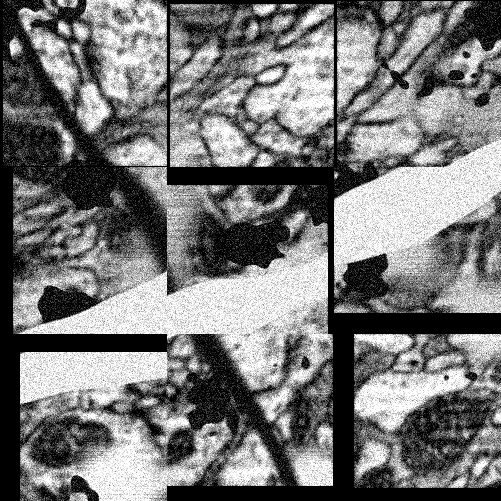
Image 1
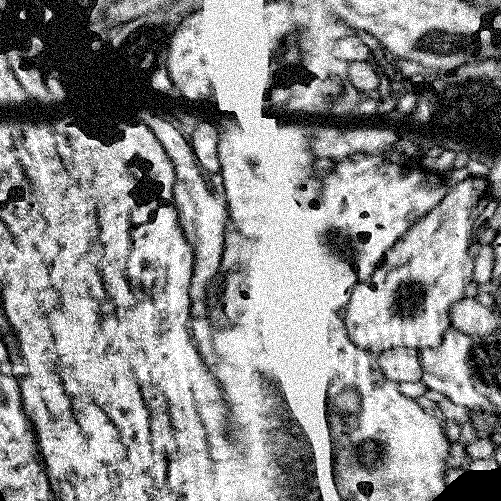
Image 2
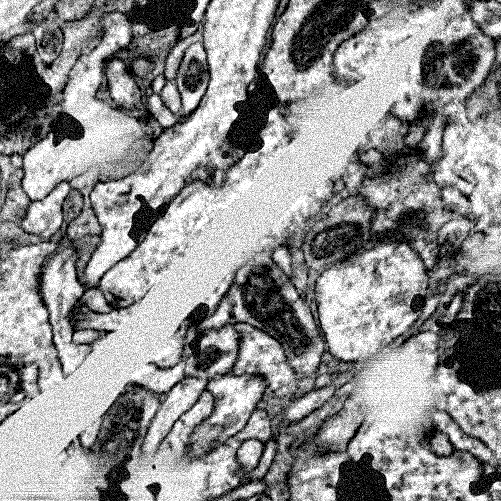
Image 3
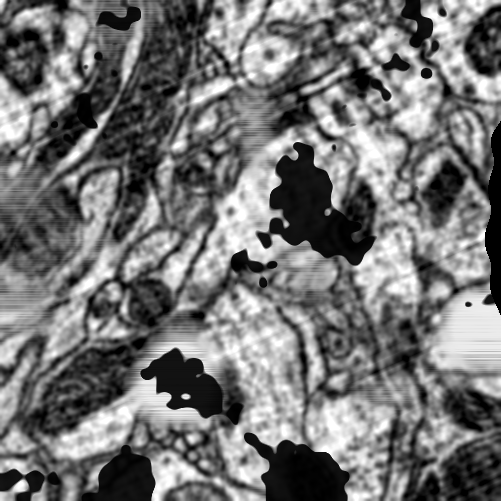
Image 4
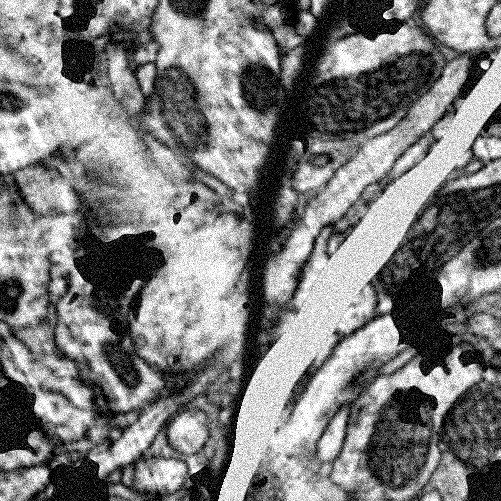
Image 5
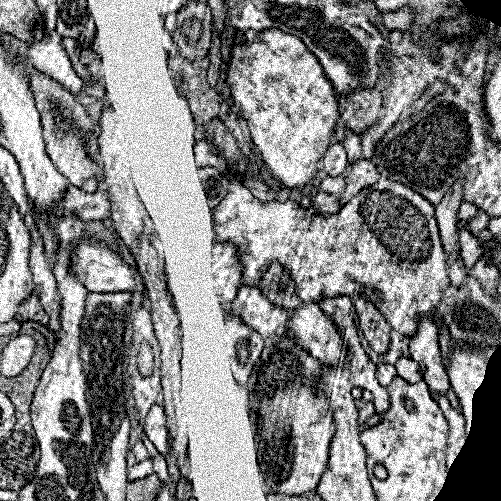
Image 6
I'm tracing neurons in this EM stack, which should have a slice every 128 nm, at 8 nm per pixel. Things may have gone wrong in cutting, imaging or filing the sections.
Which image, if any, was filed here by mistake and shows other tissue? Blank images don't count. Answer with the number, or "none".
2

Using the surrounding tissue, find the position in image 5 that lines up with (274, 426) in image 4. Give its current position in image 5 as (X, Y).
(201, 36)

